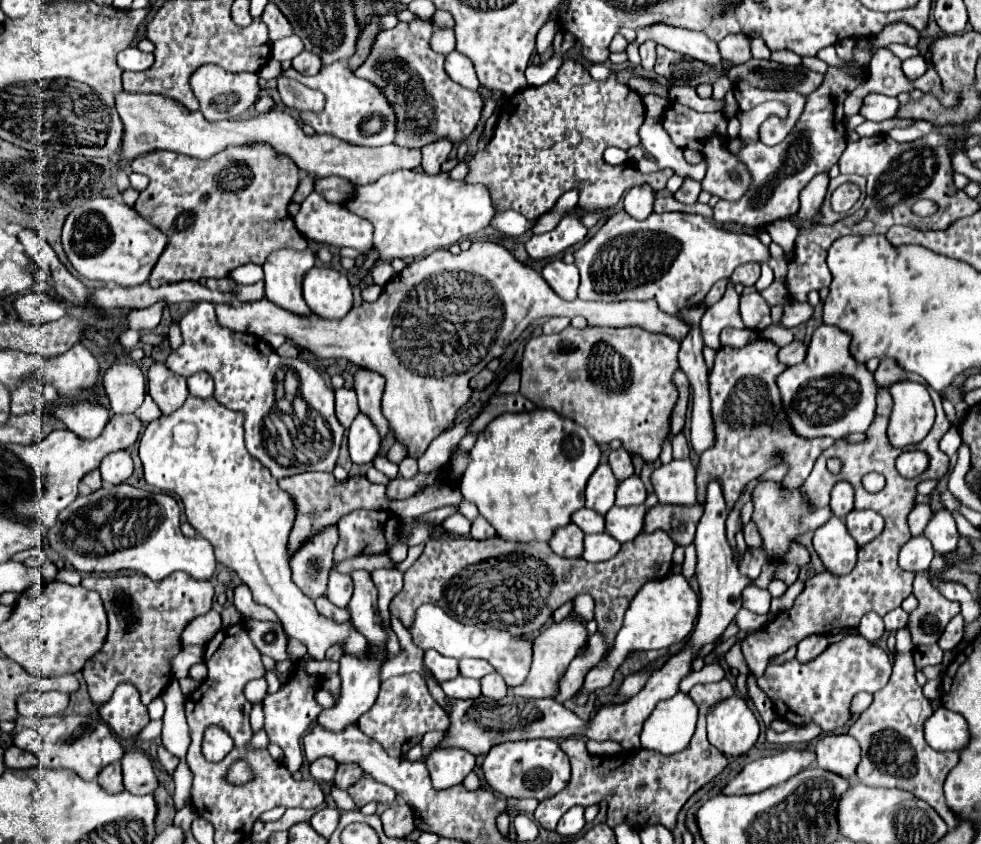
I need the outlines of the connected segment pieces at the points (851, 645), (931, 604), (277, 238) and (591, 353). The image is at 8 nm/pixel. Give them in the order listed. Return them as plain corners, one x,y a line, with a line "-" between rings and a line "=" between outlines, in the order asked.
846,636
844,640
830,644
816,660
800,664
798,660
788,660
784,664
768,666
766,674
758,678
758,686
776,704
780,718
790,724
802,726
816,722
824,732
842,728
850,720
850,700
858,692
876,692
886,686
892,674
892,664
888,662
886,650
866,638
=
922,574
914,578
914,596
918,598
920,606
910,614
906,624
912,644
936,644
946,624
958,614
958,604
940,596
940,592
936,592
930,580
=
266,144
232,146
208,160
156,150
132,160
132,170
150,176
150,184
144,192
140,192
134,208
168,236
168,246
150,274
152,288
182,280
198,282
200,278
226,278
242,264
264,264
266,256
274,250
304,250
308,246
306,238
296,232
294,220
288,214
288,204
292,202
292,194
300,182
300,170
292,164
292,160
288,160
288,156
276,156
276,152
272,152
=
568,326
566,330
562,330
560,334
550,334
550,336
538,336
538,338
530,338
528,344
524,346
524,354
522,354
522,386
520,386
520,394
526,396
530,402
534,402
536,406
542,406
542,408
552,408
556,412
560,412
562,416
568,416
568,418
574,418
578,424
582,424
590,436
598,442
598,444
610,444
612,440
622,440
624,448
630,452
630,454
640,454
646,462
656,462
658,456
660,456
660,448
662,448
662,440
670,428
670,414
672,414
672,408
676,404
676,398
678,398
678,390
674,386
674,372
680,368
678,366
678,350
680,350
680,342
678,340
672,340
670,336
666,334
656,334
656,332
648,332
644,328
638,328
638,326
628,326
628,328
584,328
584,330
576,330
572,326

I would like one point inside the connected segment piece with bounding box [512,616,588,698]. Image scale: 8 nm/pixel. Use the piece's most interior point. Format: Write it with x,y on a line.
554,648

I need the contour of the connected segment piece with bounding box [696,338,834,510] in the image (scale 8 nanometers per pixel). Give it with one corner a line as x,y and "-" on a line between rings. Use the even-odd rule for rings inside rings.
756,338
744,348
720,348
710,372
710,404
716,432
716,444
700,456
696,468
698,504
704,506
704,488
716,480
722,486
728,510
734,508
748,482
756,480
768,468
788,464
788,474
782,480
782,488
798,488
812,472
814,460
834,444
832,438
802,438
792,432
786,410
780,400
776,376
786,370
786,364
776,360
778,346
770,340

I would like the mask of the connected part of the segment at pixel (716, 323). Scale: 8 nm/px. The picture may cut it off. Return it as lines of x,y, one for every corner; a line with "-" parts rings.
728,284
728,290
724,294
724,298
712,306
706,308
706,314
702,316
702,336
706,346
710,346
712,350
720,348
720,332
724,328
744,328
744,322
740,318
740,310
738,310
738,302
740,296
734,290
734,284

